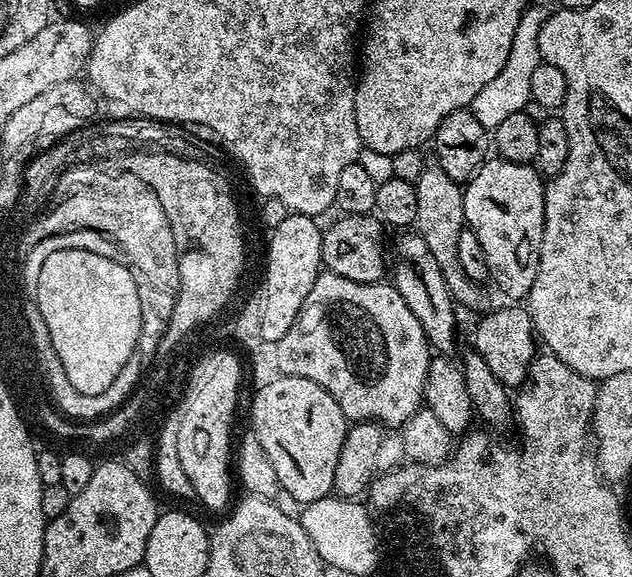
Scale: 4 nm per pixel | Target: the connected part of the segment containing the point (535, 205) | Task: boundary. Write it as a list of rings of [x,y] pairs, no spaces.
[[[498,157],[488,158],[487,162],[481,164],[475,170],[475,176],[468,179],[463,187],[463,200],[465,201],[465,224],[473,233],[477,233],[477,241],[481,241],[481,249],[485,249],[485,257],[489,260],[490,282],[499,286],[499,291],[503,295],[508,295],[508,300],[523,301],[527,294],[533,289],[533,281],[537,278],[537,265],[541,261],[541,245],[543,244],[543,234],[545,233],[545,197],[543,188],[545,186],[544,176],[540,175],[538,170],[529,163],[514,163],[508,159]]]

